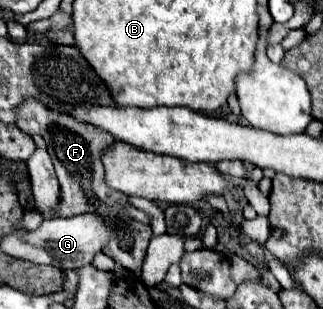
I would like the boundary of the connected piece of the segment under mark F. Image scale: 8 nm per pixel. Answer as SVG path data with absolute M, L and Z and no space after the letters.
M29 101L19 107L17 127L27 135L35 135L35 133L41 135L47 143L47 151L53 159L59 187L61 187L59 203L53 213L57 213L61 217L83 215L83 213L95 213L95 215L103 217L111 229L109 243L105 245L103 253L109 255L113 261L121 263L127 271L141 265L145 259L147 245L151 241L151 227L129 217L127 215L127 207L129 207L127 195L123 195L117 189L111 189L105 183L105 169L103 169L101 157L107 149L113 147L113 143L115 143L113 135L105 133L93 125L79 123L77 119L73 119L69 115L49 111L45 105L41 105L37 101Z

